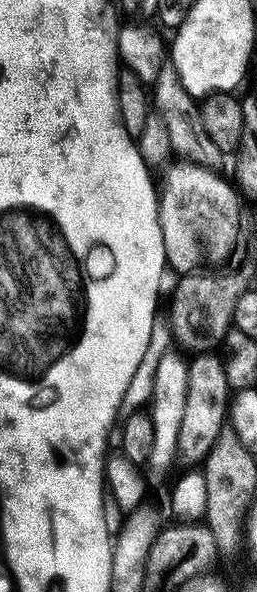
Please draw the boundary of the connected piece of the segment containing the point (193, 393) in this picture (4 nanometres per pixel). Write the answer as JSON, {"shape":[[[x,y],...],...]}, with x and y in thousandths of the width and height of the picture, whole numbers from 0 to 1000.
{"shape":[[[825,595],[759,600],[732,611],[724,696],[708,696],[708,723],[693,723],[685,758],[704,775],[716,772],[732,780],[790,782],[817,757],[833,757],[833,750],[875,725],[891,677],[895,660],[868,610]]]}

